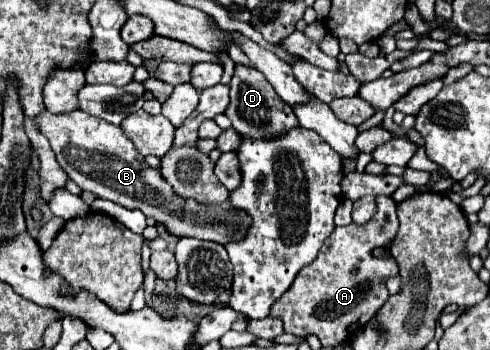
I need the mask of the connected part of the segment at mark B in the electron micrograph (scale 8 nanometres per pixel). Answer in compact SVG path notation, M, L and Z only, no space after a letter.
M42 109L36 115L36 125L40 133L50 141L60 167L72 181L76 181L80 189L114 201L122 207L140 209L146 217L154 217L158 223L164 223L166 229L178 233L178 237L198 237L226 245L226 241L238 241L238 237L242 237L242 233L246 233L250 227L246 213L234 209L230 201L218 205L202 205L176 197L158 169L152 169L144 163L144 157L138 155L134 143L126 139L126 135L122 135L122 129L116 125L90 117L80 109L74 109L70 113L52 113L48 109Z

